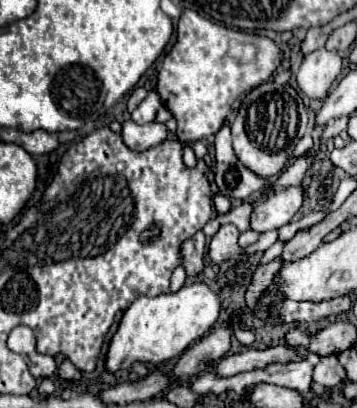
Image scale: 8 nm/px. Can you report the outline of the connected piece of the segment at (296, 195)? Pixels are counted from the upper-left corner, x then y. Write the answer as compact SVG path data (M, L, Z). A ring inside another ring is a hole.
M301 186L275 192L265 202L255 206L251 214L251 228L255 232L267 232L273 228L281 228L287 222L291 222L291 218L301 208L301 204L303 204Z

